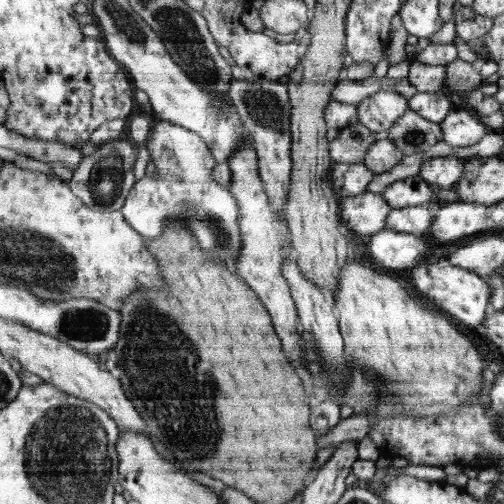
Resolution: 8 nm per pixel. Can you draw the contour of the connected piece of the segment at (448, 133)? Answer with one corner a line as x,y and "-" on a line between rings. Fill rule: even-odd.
464,109
450,110
439,126
442,128
443,140
452,148
475,145
486,134
482,120

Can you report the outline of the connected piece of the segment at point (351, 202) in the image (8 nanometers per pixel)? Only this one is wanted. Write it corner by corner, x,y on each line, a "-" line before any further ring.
382,192
346,197
343,202
344,226
362,237
370,237
386,228
392,208

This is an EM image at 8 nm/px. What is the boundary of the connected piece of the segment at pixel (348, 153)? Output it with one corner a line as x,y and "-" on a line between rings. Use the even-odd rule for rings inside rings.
360,122
337,131
331,139
331,157
340,164
360,163
380,134
368,130

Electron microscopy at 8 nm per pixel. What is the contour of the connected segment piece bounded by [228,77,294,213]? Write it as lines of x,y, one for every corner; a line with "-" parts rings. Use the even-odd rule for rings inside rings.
264,77
237,80
232,78
228,96
232,100
242,122
252,134
252,141
258,155
259,174
263,185
270,195
272,209
285,213
291,194
291,172
294,160
291,158
292,105
290,88
282,80
270,80

